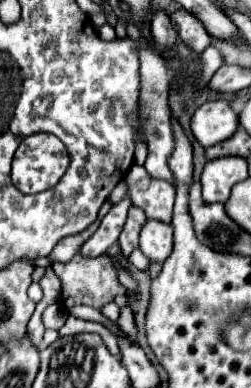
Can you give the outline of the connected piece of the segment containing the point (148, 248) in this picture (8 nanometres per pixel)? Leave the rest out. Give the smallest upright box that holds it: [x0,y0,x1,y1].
[140,220,172,262]

